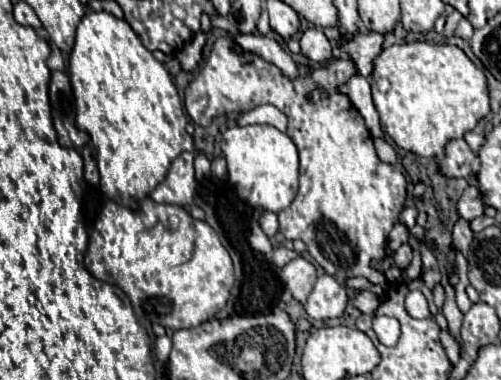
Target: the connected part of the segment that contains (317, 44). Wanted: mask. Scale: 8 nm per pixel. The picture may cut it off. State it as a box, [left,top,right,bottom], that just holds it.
[300,29,332,63]

